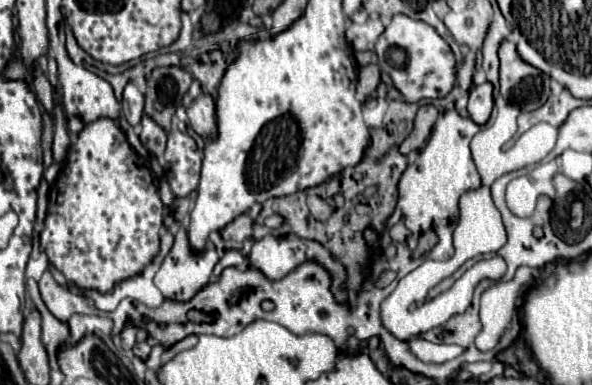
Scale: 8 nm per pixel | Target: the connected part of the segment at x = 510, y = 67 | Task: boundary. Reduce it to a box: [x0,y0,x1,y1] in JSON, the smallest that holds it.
[499,40,551,112]

